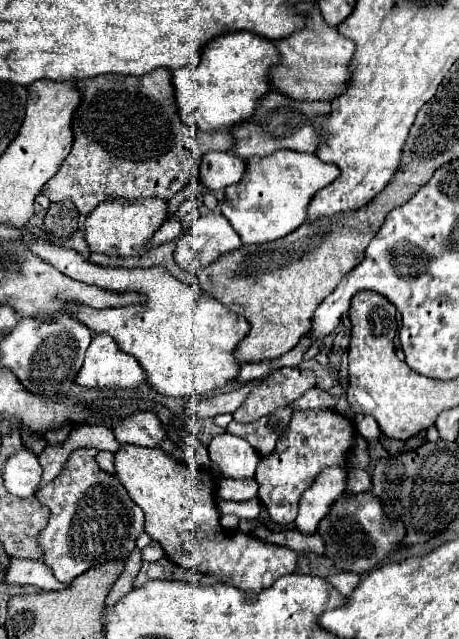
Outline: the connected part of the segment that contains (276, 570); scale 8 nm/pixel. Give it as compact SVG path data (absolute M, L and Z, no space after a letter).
M124 445L116 453L116 477L128 489L132 501L144 511L144 531L160 543L166 557L194 573L214 575L224 585L234 585L246 593L246 599L258 597L278 577L294 573L296 553L256 541L256 537L242 531L226 531L220 525L216 509L216 483L210 473L202 477L184 461L172 459L162 449L142 449L138 445Z

